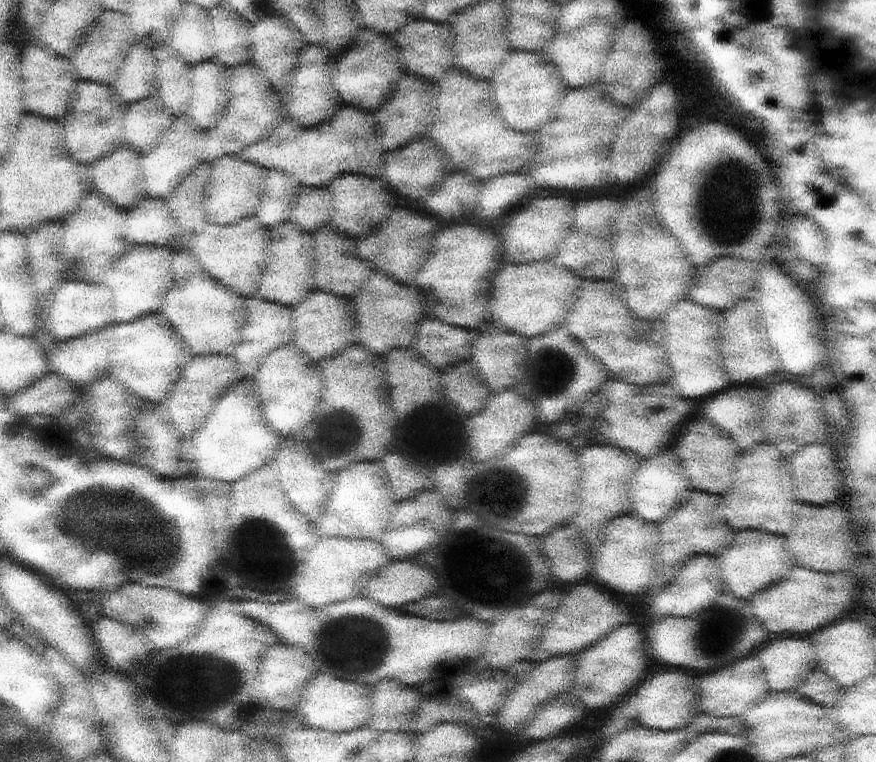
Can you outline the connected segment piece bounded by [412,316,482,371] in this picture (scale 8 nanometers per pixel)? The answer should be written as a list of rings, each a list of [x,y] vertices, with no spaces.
[[[425,316],[420,322],[416,340],[412,342],[414,350],[418,350],[438,370],[444,371],[449,365],[456,365],[472,354],[474,342],[480,334],[481,330],[462,330],[461,326],[452,326],[436,316]]]

